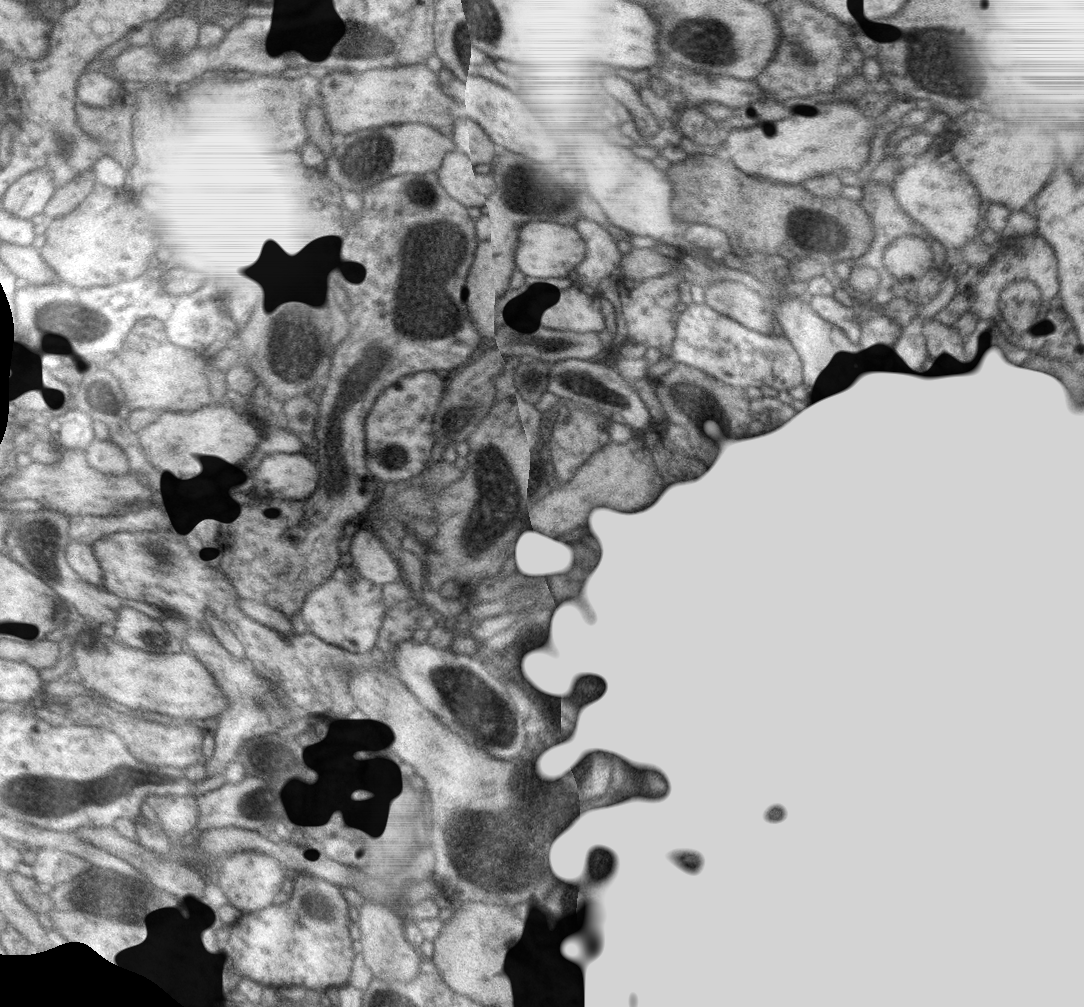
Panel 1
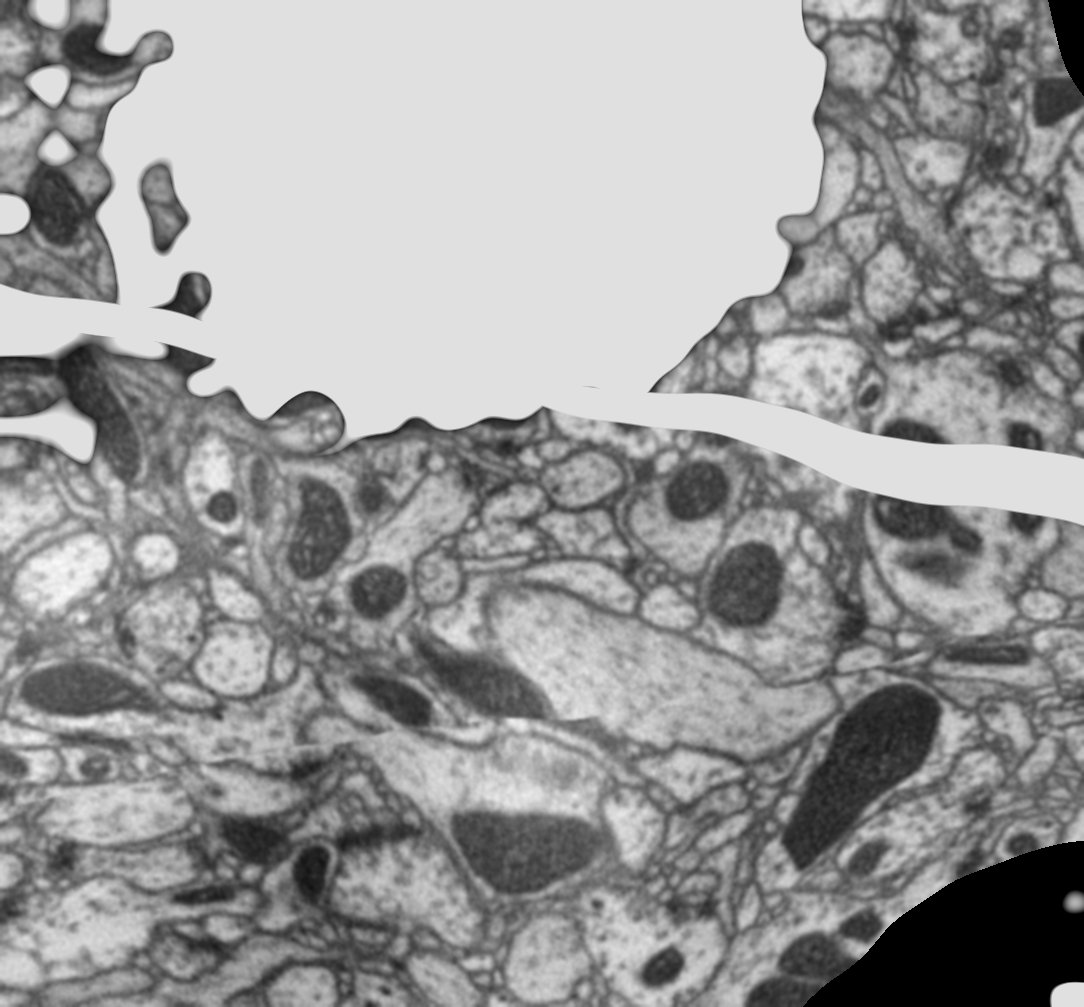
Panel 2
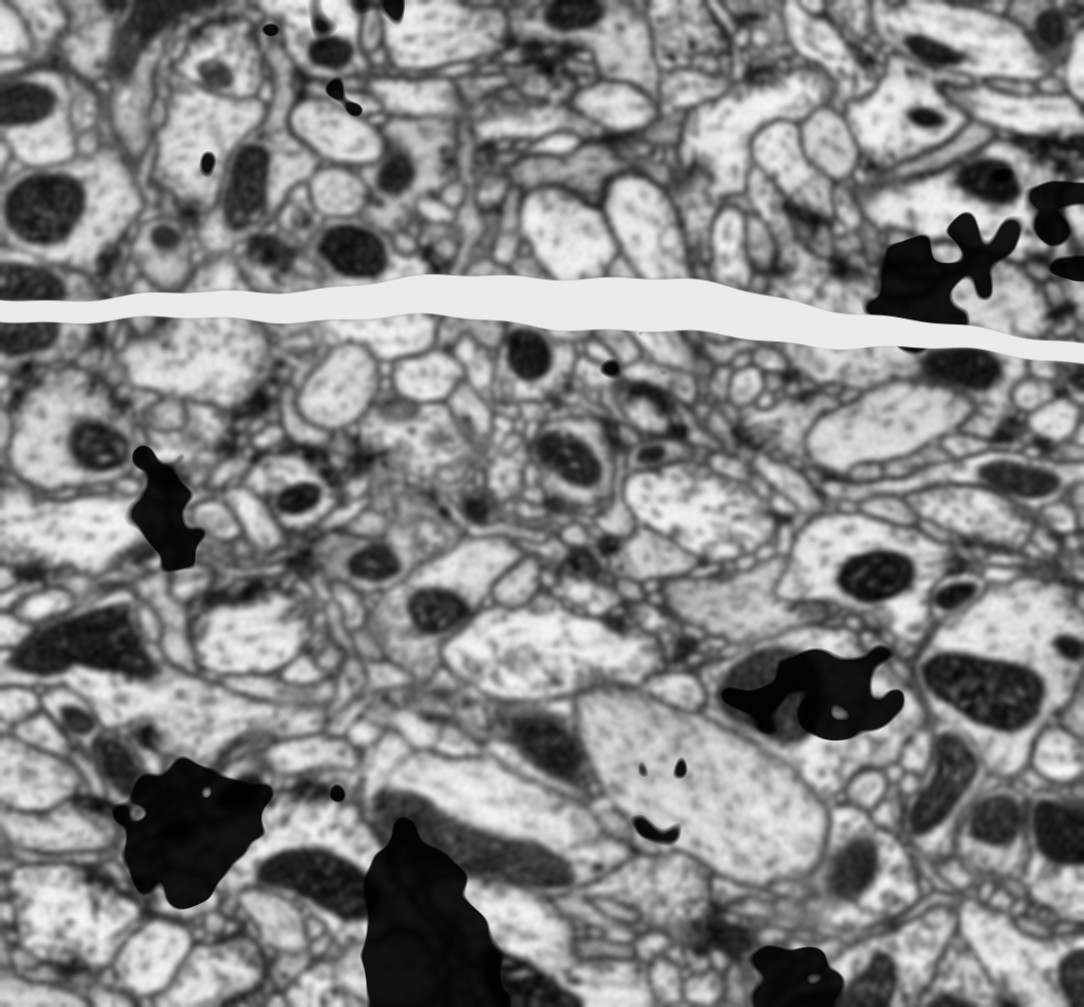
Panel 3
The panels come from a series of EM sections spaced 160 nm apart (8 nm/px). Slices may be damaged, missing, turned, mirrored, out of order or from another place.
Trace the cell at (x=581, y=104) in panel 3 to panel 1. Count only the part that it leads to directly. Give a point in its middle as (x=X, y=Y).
(x=827, y=140)

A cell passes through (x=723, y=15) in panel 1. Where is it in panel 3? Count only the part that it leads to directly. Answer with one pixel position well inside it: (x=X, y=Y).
(x=580, y=15)

